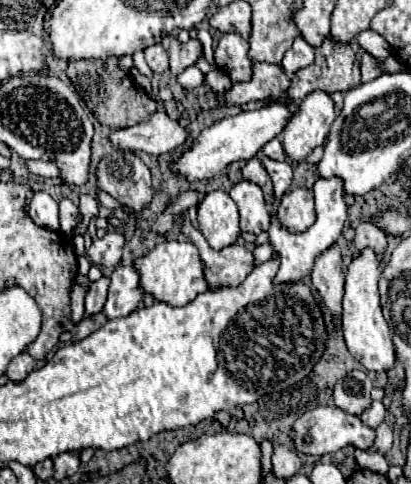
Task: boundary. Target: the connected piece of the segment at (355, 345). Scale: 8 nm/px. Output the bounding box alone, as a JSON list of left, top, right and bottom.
[343,249,395,371]

